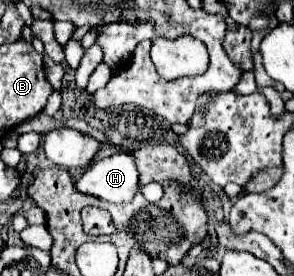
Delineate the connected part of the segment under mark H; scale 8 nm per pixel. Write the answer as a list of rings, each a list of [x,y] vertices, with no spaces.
[[[114,154],[92,162],[74,180],[74,188],[106,202],[130,202],[140,190],[132,154]]]

